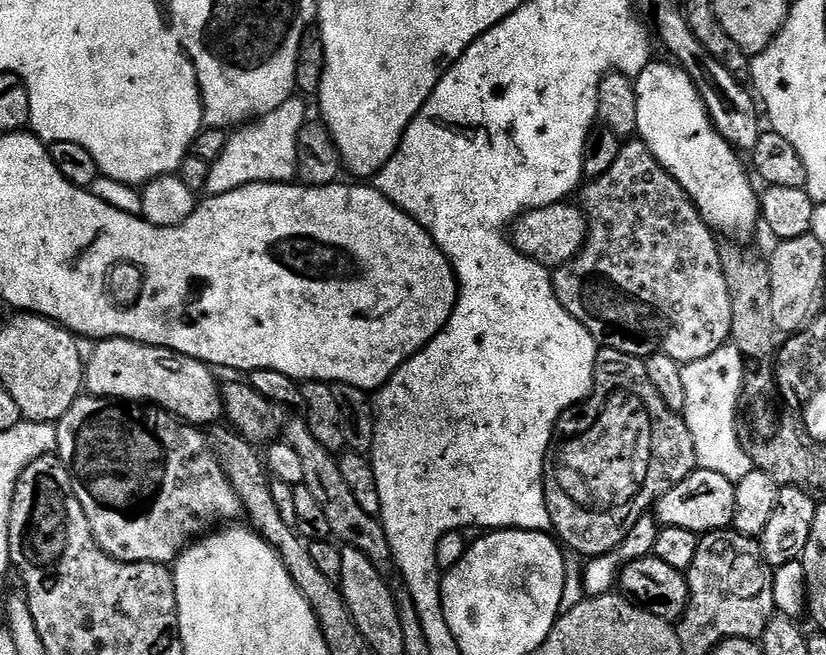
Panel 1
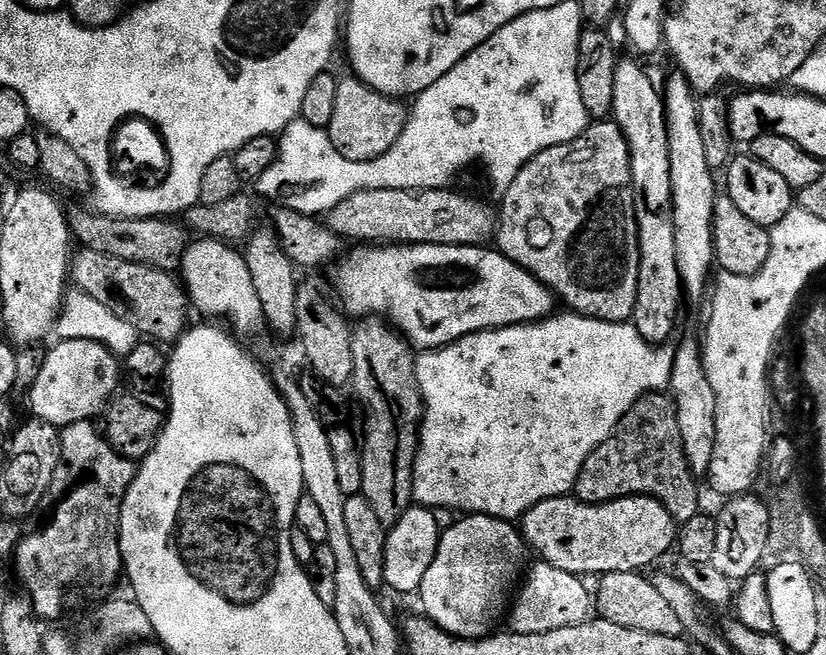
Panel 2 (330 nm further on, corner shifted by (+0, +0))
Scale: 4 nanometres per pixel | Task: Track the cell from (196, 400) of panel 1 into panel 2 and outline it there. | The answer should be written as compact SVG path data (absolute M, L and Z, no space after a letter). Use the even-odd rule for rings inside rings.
M60 340L52 349L47 349L38 378L34 378L31 388L27 389L31 415L53 424L58 430L99 417L117 395L120 372L122 376L121 361L105 344L89 340Z

